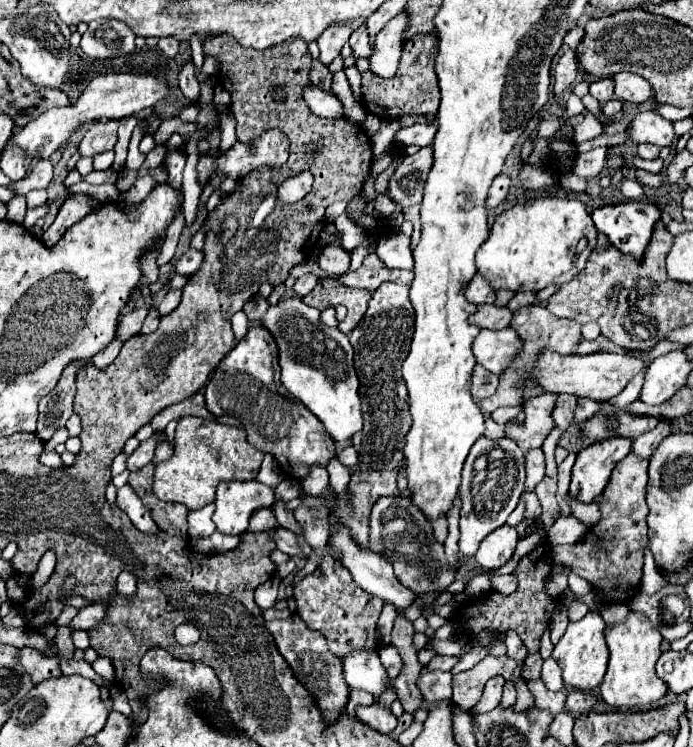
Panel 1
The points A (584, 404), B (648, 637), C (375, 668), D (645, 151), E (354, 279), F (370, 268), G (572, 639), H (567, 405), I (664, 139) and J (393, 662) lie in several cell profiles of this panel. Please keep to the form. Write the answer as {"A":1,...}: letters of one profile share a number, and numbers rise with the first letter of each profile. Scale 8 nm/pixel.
{"A":1,"B":2,"C":3,"D":4,"E":5,"F":5,"G":6,"H":7,"I":8,"J":9}

